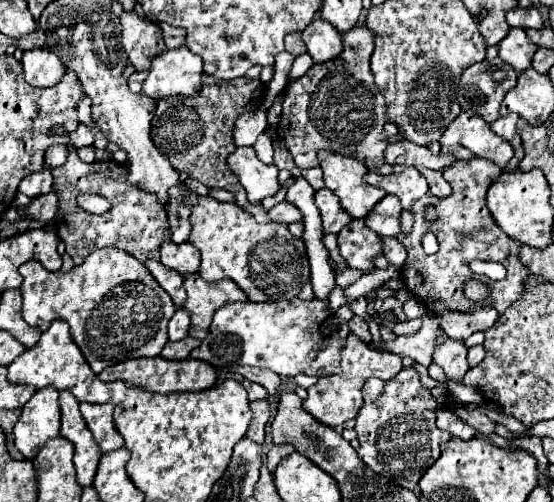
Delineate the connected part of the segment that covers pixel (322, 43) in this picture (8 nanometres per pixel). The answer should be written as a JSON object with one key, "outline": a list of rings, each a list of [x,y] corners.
{"outline":[[[316,18],[302,32],[302,40],[304,40],[314,64],[330,62],[342,54],[342,36],[338,36],[338,30],[334,30],[322,18]]]}

